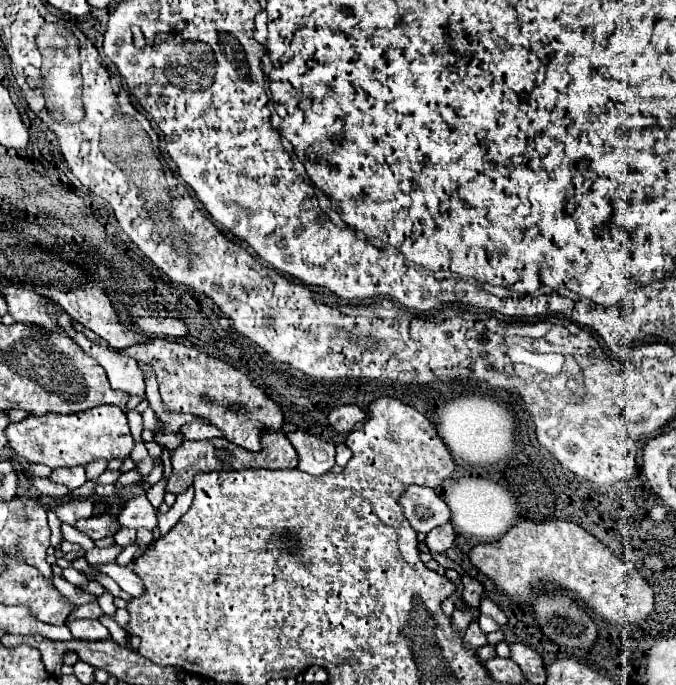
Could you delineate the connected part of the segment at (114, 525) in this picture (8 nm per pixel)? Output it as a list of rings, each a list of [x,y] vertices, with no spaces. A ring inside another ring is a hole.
[[[102,514],[102,516],[92,516],[92,518],[86,518],[86,520],[78,520],[78,524],[74,528],[78,528],[82,534],[86,534],[92,540],[98,540],[98,538],[112,536],[118,530],[118,520],[112,518],[112,516]]]

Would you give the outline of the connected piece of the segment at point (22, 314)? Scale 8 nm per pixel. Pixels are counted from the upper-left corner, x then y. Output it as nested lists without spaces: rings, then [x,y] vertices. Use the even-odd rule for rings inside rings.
[[[8,286],[2,290],[2,296],[8,304],[8,314],[16,322],[38,324],[42,328],[60,332],[60,328],[56,328],[56,324],[52,324],[52,320],[48,320],[48,312],[44,312],[44,298],[38,296],[36,292]]]

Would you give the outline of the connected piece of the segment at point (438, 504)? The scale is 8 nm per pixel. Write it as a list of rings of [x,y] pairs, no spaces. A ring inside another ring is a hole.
[[[412,486],[400,498],[406,520],[416,532],[428,534],[430,530],[446,524],[450,520],[450,510],[442,498],[436,496],[432,488]]]

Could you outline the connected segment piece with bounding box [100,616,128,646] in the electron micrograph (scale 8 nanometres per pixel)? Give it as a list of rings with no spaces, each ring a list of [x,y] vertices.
[[[102,616],[100,622],[110,630],[110,636],[112,636],[114,642],[120,642],[120,644],[124,642],[124,646],[126,646],[126,642],[128,642],[128,634],[126,634],[126,630],[124,630],[122,626],[118,626],[110,616]]]

